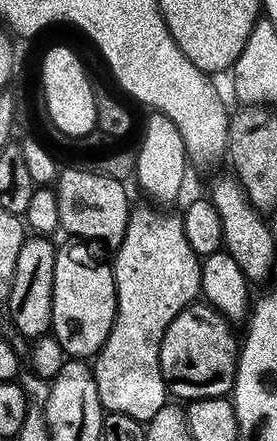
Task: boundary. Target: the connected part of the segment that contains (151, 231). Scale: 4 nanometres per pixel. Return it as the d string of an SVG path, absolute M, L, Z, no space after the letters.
M134 207L122 244L111 260L117 283L117 316L111 334L92 361L99 402L106 413L125 414L148 422L167 402L159 350L163 334L184 308L202 295L202 261L187 246L180 215Z

